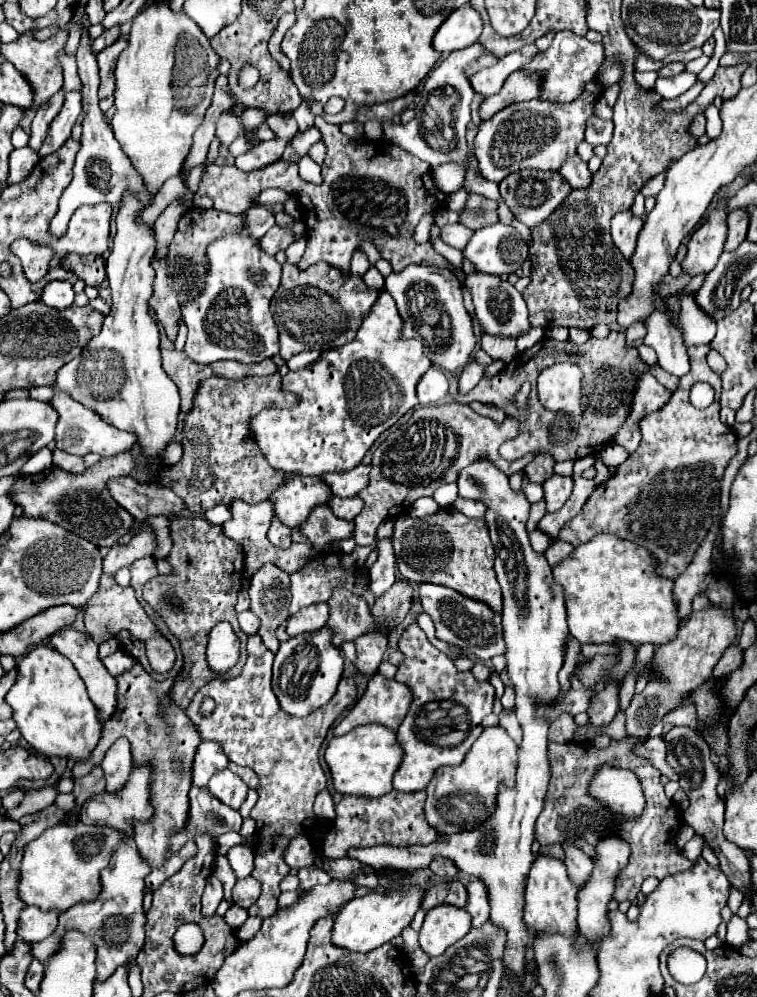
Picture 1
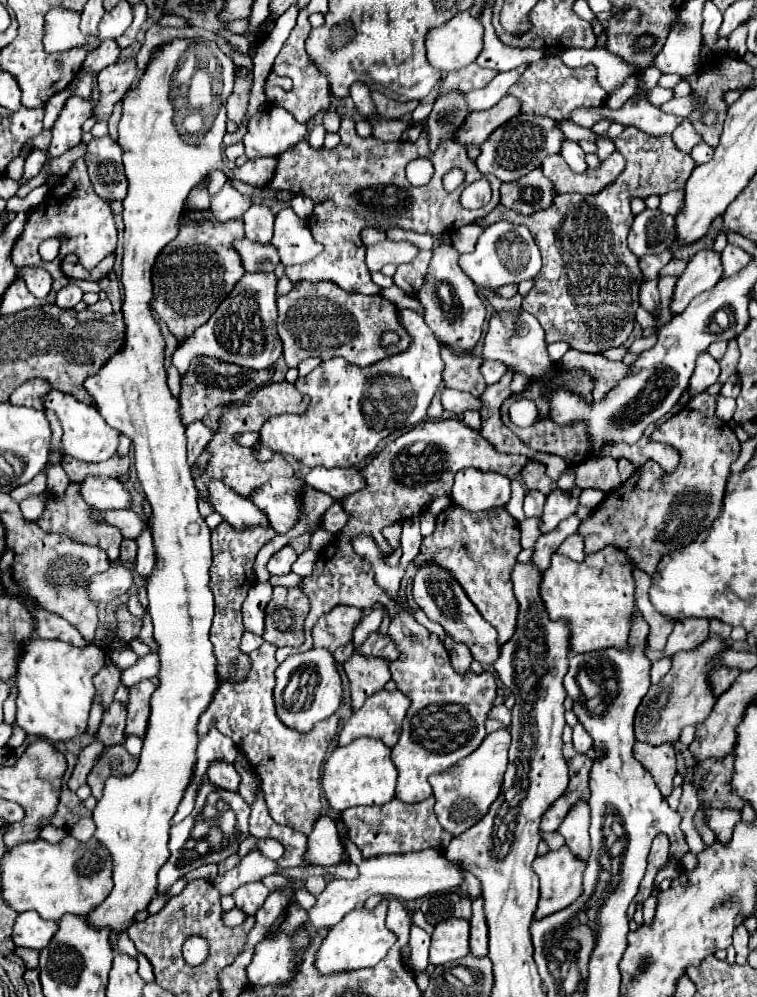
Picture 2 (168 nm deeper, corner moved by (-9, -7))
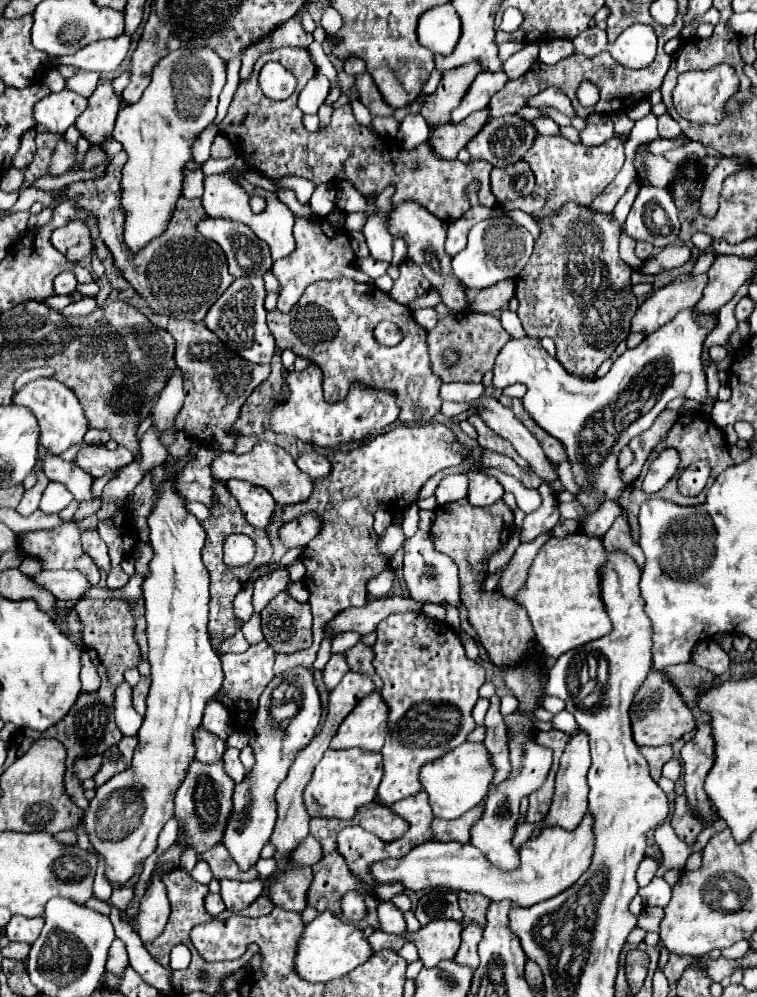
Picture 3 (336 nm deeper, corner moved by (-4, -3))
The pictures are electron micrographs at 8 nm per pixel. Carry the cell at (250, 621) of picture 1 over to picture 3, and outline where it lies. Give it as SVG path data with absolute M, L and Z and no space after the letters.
M237 631L233 637L225 639L219 647L219 653L241 653L249 649L249 641L245 639L245 635L241 631Z

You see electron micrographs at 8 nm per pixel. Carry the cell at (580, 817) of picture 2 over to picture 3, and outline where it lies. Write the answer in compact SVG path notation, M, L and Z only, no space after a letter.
M579 731L579 735L571 737L569 745L565 747L563 751L563 757L561 757L561 767L559 767L559 773L557 773L557 781L555 781L555 797L553 797L553 803L551 803L551 809L547 813L547 817L539 823L523 823L517 826L515 835L513 837L513 845L519 848L525 841L527 841L533 831L541 831L545 827L563 827L567 831L575 829L581 819L585 817L585 813L589 813L587 809L587 795L589 795L589 785L587 785L587 769L589 769L589 763L591 763L591 757L589 757L589 739L583 731Z

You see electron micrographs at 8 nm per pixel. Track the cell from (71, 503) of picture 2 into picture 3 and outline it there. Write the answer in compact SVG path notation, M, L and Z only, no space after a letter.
M87 531L87 533L81 533L81 545L83 545L83 551L101 567L101 569L109 569L111 563L109 563L109 555L107 555L107 547L105 547L105 541L101 541L99 533L97 531Z

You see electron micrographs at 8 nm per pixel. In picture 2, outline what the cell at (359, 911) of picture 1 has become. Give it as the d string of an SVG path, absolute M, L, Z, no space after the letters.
M382 901L372 911L358 907L350 911L346 917L342 917L342 923L336 923L332 929L328 929L328 935L324 937L318 949L314 967L322 975L332 975L332 973L344 973L344 971L354 971L362 967L374 967L378 961L382 961L388 949L396 941L396 935L384 925L386 911L388 911L388 901Z

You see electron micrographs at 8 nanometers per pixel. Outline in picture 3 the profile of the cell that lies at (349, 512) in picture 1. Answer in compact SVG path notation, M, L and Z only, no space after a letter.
M313 511L289 521L283 525L283 529L279 531L283 543L287 547L305 547L321 529L321 517L313 515Z

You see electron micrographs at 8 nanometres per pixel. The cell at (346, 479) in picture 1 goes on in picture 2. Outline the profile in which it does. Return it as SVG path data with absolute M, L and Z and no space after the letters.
M314 467L304 477L304 481L306 481L306 485L310 485L322 493L328 493L336 501L340 501L342 497L346 497L354 491L360 491L364 487L364 479L360 477L360 471L356 467L348 467L348 469Z

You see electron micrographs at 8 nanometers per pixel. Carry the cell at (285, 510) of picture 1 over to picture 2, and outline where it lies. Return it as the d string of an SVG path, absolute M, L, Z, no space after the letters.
M270 479L256 491L252 491L250 501L268 517L270 527L276 533L286 533L292 529L300 515L300 491L302 479Z

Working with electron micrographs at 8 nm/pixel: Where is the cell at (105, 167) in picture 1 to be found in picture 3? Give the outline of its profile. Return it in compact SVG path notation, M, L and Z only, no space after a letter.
M89 147L89 151L85 153L85 159L83 159L83 165L81 169L83 171L91 171L91 169L97 169L99 165L107 163L107 153L103 151L103 147Z

